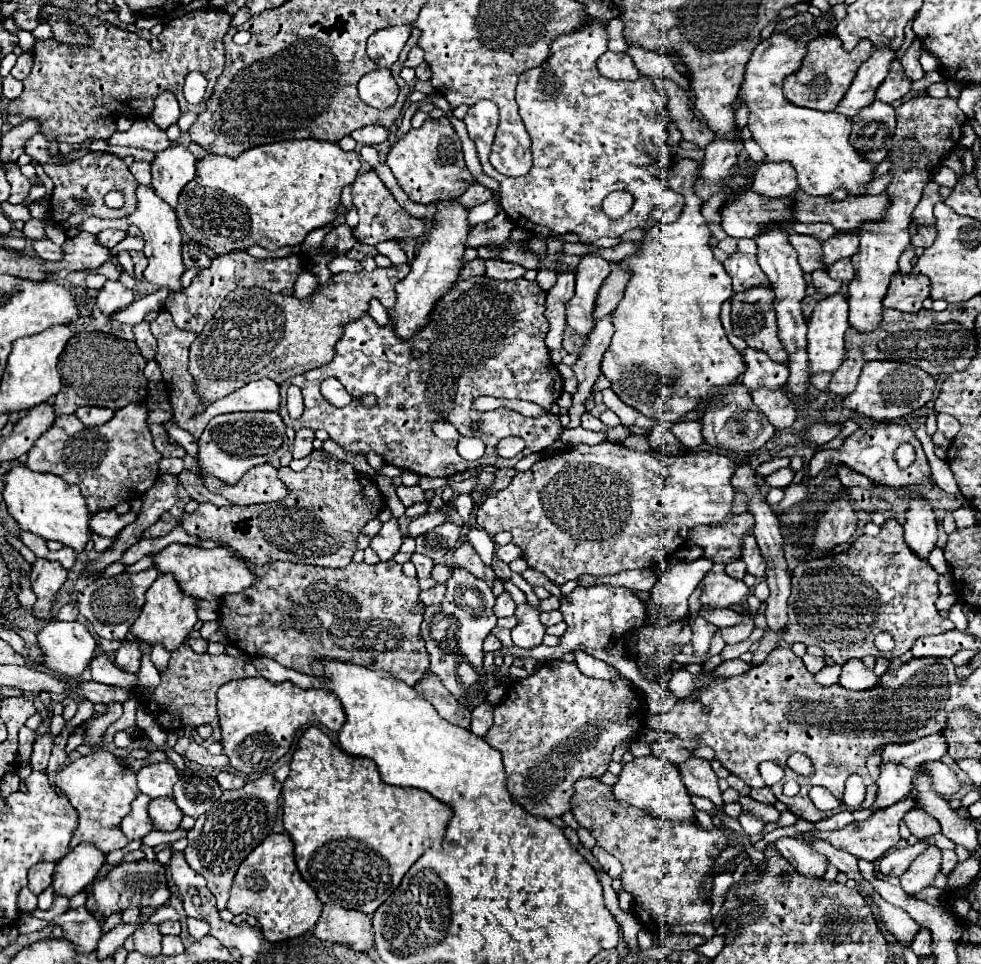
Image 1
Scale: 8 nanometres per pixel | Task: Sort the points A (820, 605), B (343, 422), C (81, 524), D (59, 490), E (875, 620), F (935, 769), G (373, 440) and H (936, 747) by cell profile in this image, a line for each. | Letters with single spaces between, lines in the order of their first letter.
A E
B G
C D
F
H

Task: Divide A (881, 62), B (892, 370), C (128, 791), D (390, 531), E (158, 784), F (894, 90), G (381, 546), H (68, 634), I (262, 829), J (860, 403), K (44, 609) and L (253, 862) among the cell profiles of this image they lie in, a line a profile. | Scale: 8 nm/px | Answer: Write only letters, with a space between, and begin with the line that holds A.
A
B J
C
D G
E
F
H
I
K
L

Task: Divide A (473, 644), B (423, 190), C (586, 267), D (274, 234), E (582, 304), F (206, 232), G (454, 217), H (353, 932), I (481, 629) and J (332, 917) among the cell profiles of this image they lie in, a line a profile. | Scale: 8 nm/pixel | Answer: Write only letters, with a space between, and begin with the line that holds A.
A I
B
C E
D F
G
H J

